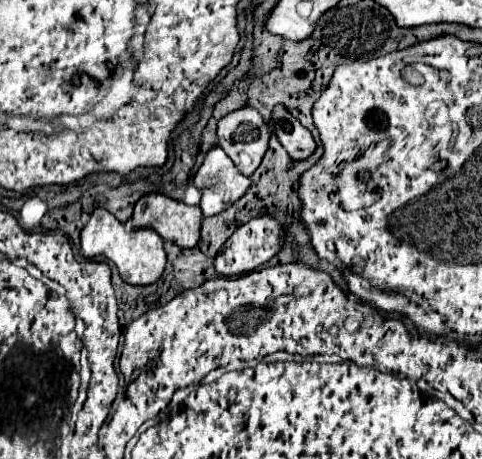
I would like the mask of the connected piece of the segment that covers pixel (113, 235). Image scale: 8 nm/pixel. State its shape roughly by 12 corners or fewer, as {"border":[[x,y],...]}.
{"border":[[94,209],[80,233],[86,259],[112,261],[130,285],[152,285],[166,269],[152,229],[128,231]]}

